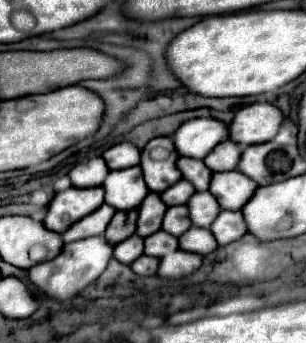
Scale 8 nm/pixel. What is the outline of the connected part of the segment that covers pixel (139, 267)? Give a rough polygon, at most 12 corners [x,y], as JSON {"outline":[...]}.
{"outline":[[139,256],[131,270],[139,276],[157,274],[159,260]]}

